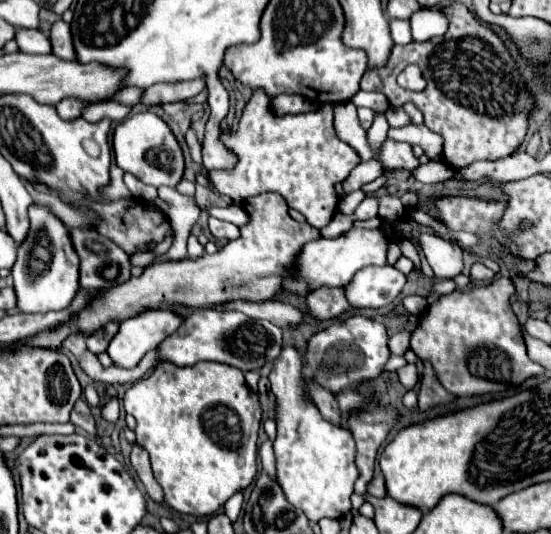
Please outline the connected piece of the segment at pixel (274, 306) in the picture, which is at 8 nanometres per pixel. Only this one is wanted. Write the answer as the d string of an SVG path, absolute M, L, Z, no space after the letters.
M230 301L222 307L212 307L212 309L234 309L242 311L244 315L252 319L268 319L270 323L278 325L280 329L288 325L302 325L304 323L304 313L296 309L292 303L282 303L282 301L264 301L264 303L250 303L250 301Z

